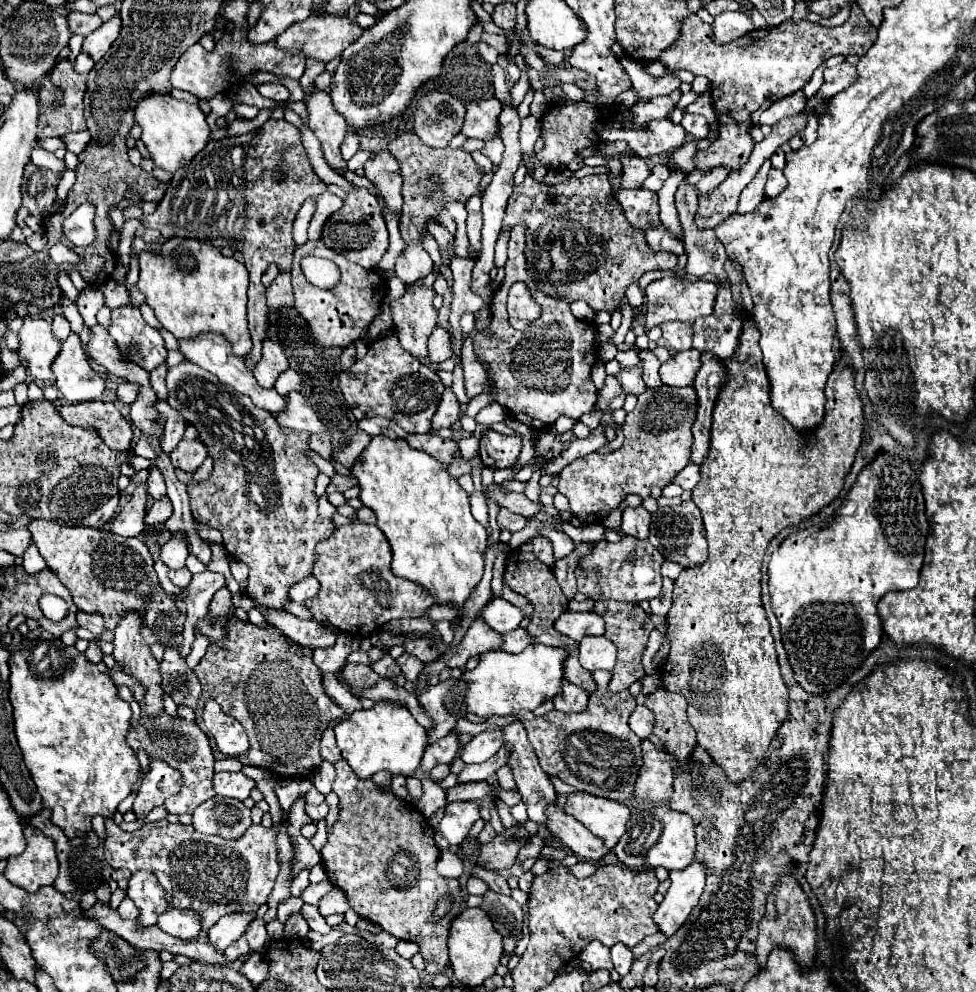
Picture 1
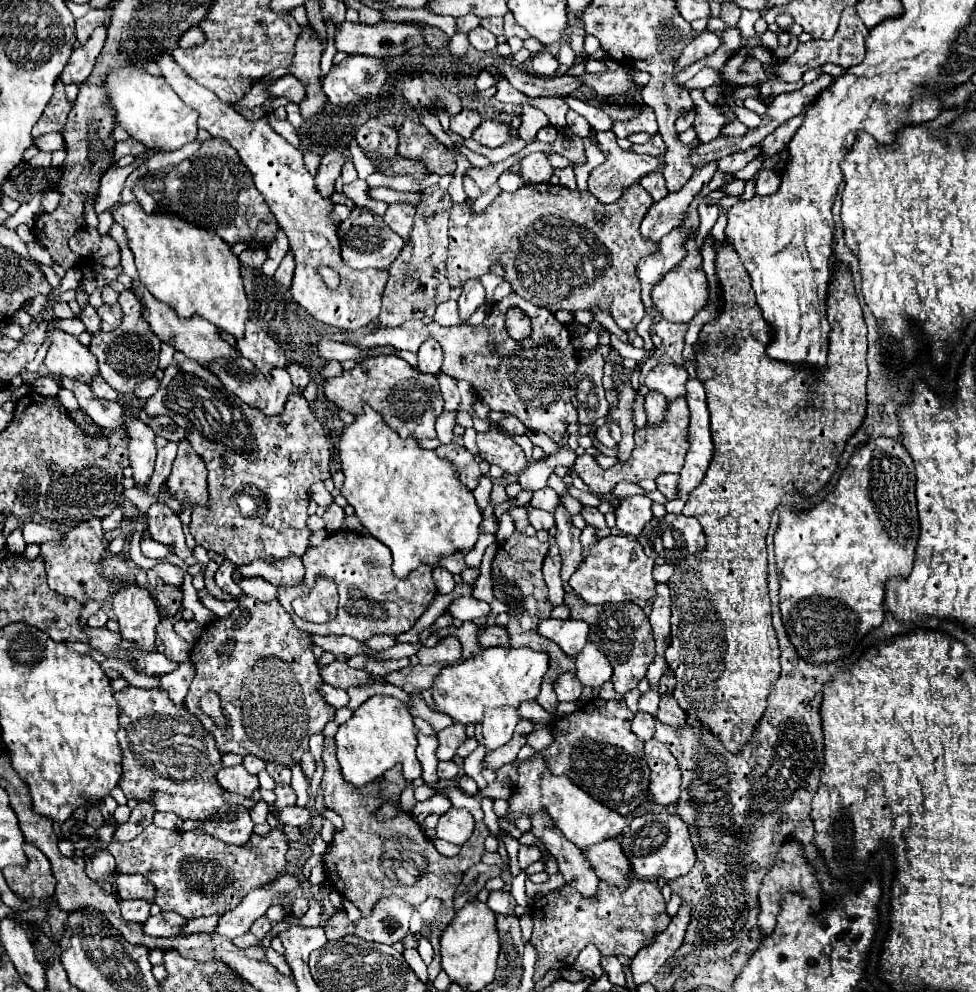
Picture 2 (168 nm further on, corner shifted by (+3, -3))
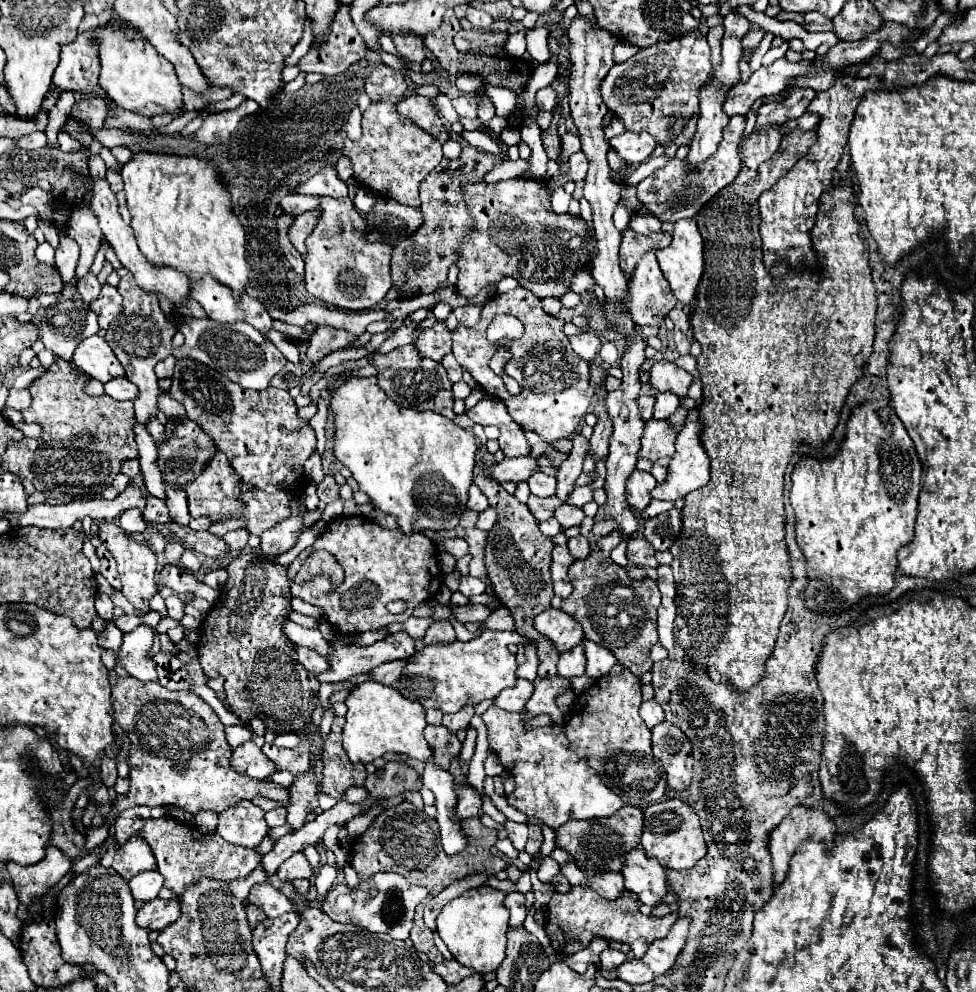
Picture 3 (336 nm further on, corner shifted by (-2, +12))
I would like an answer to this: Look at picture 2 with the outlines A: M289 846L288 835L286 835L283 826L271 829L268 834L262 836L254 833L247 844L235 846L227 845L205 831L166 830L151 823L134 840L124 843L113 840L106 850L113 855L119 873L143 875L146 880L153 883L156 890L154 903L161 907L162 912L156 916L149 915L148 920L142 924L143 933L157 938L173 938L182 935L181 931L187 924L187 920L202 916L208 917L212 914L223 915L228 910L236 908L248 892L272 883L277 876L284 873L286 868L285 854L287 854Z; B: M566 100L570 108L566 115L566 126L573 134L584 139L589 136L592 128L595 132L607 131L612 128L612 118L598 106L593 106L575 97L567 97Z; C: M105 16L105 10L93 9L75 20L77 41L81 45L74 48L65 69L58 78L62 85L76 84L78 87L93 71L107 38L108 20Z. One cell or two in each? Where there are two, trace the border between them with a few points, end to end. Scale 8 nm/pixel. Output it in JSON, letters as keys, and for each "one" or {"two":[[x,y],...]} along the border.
{"A":{"two":[[162,911],[176,911],[187,919]]},"B":{"two":[[570,109],[576,111],[591,128]]},"C":{"two":[[106,25],[98,26],[81,43]]}}

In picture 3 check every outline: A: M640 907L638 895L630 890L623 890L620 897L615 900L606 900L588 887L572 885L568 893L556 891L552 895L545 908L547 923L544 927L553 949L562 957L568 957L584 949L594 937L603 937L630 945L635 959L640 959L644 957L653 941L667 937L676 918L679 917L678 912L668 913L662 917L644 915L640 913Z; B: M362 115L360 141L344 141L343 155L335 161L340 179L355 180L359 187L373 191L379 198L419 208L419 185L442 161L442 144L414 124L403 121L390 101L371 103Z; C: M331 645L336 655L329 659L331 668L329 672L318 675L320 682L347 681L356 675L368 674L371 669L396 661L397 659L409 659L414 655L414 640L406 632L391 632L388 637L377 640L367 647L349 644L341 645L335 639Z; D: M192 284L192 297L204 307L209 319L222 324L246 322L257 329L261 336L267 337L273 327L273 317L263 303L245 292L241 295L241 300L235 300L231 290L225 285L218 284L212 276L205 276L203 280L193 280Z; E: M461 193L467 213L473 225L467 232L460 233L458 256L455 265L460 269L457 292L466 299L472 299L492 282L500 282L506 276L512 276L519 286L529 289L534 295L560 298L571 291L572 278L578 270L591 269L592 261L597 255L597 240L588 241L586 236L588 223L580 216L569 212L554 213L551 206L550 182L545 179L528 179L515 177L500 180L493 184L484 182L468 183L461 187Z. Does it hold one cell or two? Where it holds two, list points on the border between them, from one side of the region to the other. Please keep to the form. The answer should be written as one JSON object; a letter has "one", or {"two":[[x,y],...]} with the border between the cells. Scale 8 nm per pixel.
{"A":"one","B":{"two":[[343,154],[351,161],[352,178]]},"C":"one","D":"one","E":"one"}

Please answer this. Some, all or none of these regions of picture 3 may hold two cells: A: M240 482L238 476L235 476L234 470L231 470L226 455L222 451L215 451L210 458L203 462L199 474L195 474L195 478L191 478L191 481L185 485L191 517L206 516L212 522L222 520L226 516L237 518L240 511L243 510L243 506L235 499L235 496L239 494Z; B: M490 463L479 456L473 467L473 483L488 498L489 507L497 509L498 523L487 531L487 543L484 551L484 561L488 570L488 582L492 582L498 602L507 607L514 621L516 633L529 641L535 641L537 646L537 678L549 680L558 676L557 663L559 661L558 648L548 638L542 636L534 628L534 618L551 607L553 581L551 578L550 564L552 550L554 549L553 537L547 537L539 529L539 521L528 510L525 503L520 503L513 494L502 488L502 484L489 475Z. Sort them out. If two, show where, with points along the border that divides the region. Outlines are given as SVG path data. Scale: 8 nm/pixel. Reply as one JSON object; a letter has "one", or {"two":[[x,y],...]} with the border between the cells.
{"A":"one","B":"one"}

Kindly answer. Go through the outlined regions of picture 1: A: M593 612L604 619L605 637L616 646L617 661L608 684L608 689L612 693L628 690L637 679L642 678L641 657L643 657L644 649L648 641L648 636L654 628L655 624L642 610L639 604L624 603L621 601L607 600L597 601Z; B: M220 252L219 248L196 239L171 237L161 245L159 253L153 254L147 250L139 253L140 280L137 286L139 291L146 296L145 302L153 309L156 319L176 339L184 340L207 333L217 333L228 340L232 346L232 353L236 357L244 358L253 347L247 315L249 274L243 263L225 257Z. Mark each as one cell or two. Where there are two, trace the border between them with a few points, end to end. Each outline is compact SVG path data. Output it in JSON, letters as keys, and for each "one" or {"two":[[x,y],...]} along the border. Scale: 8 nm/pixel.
{"A":"one","B":"one"}

